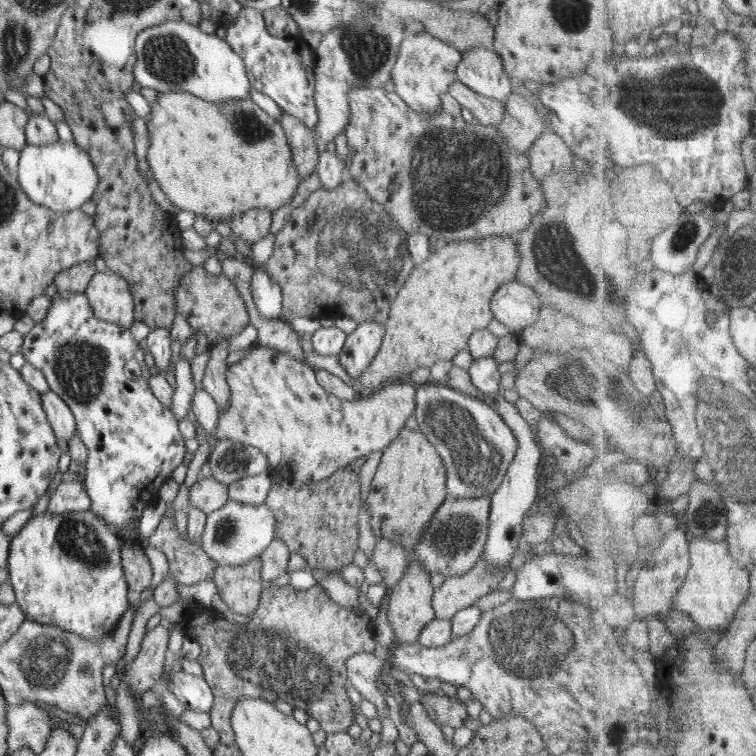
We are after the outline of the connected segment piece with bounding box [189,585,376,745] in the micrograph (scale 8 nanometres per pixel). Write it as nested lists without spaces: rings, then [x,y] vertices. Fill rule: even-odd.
[[[286,585],[282,588],[272,588],[270,586],[266,586],[264,590],[262,590],[261,597],[259,600],[258,608],[253,612],[253,614],[249,615],[250,622],[247,626],[238,625],[233,623],[234,632],[230,632],[230,636],[226,636],[228,632],[226,632],[226,628],[230,628],[231,621],[226,621],[226,624],[222,626],[222,632],[220,630],[204,630],[204,628],[208,628],[208,626],[202,626],[202,628],[198,628],[198,632],[196,632],[196,636],[189,636],[193,638],[198,644],[201,646],[201,653],[197,657],[197,661],[203,667],[203,678],[210,685],[210,688],[213,692],[214,704],[210,710],[210,718],[212,719],[212,727],[219,732],[222,744],[235,744],[235,736],[232,726],[230,726],[230,714],[232,714],[233,708],[236,706],[236,703],[239,701],[241,697],[254,697],[254,698],[263,698],[267,700],[271,700],[272,702],[276,699],[282,699],[284,702],[292,704],[292,706],[298,706],[300,702],[302,702],[302,690],[300,688],[292,688],[290,690],[290,694],[288,694],[288,678],[306,678],[306,714],[309,715],[309,718],[314,718],[318,723],[321,724],[321,729],[325,730],[329,733],[336,731],[346,731],[348,727],[352,724],[352,714],[351,714],[351,702],[348,695],[346,695],[346,687],[344,687],[345,683],[348,683],[347,672],[345,667],[345,662],[347,658],[355,655],[356,653],[361,652],[374,652],[374,648],[376,648],[376,642],[374,641],[374,634],[372,628],[372,618],[365,617],[362,613],[357,613],[354,615],[351,609],[334,602],[328,594],[318,589],[316,586],[310,588],[309,590],[296,590],[296,588],[291,585]]]

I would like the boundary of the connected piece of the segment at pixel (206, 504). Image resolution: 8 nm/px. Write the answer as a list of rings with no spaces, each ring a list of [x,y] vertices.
[[[212,476],[207,479],[200,478],[189,491],[189,508],[198,508],[204,514],[215,512],[229,502],[227,485]]]

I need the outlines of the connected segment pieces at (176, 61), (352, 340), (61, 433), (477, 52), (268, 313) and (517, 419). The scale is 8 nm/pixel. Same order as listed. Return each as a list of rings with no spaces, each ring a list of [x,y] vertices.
[[[168,20],[146,28],[135,41],[137,61],[133,66],[136,82],[162,94],[166,90],[186,92],[206,102],[230,102],[249,98],[252,87],[242,57],[221,37],[200,30],[198,25]]]
[[[364,321],[347,334],[339,352],[339,362],[355,380],[366,370],[376,356],[385,335],[385,326],[374,321]]]
[[[52,390],[41,393],[41,403],[56,438],[70,440],[77,433],[70,407]]]
[[[484,46],[469,48],[461,54],[461,62],[456,67],[457,79],[469,86],[476,94],[491,101],[498,102],[502,106],[508,102],[511,96],[512,85],[507,75],[503,60],[498,53],[487,50]]]
[[[257,263],[252,267],[251,293],[258,312],[264,318],[279,318],[283,309],[281,286]]]
[[[496,392],[488,400],[502,415],[503,421],[512,429],[518,450],[512,464],[510,464],[504,480],[499,488],[490,495],[490,515],[488,518],[488,538],[483,550],[483,556],[491,565],[495,567],[505,567],[512,561],[519,560],[516,548],[524,547],[522,541],[522,522],[531,507],[536,502],[538,496],[538,464],[540,464],[540,454],[542,449],[539,446],[535,431],[530,428],[530,424],[520,415],[514,404],[506,400],[503,394]]]

